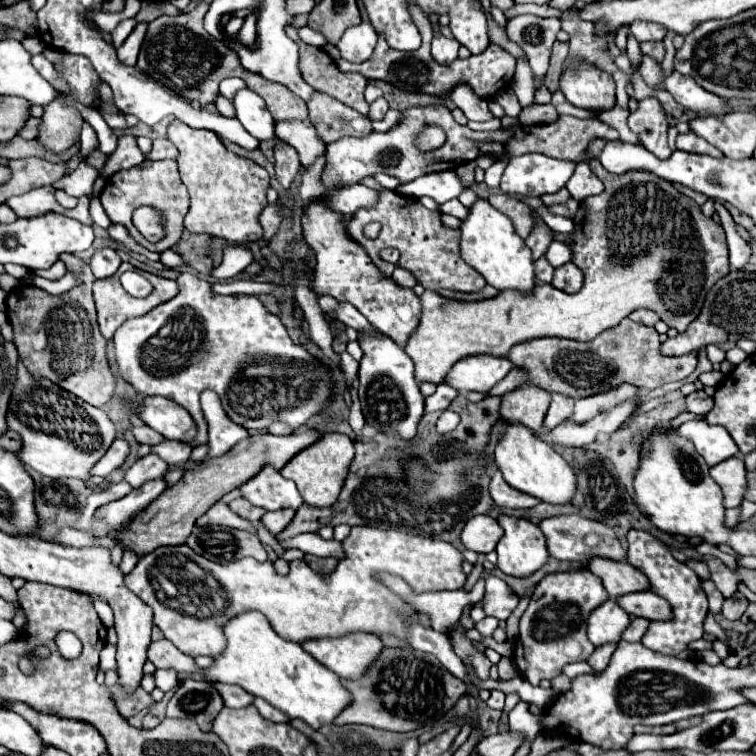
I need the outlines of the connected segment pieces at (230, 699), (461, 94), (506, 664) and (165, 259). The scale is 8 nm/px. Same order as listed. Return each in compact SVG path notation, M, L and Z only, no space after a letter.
M211 683L217 687L217 691L221 691L221 697L225 699L227 707L245 707L249 703L253 703L253 695L249 695L247 691L241 691L241 687L229 687L223 683Z
M465 83L457 85L449 93L449 99L465 113L465 117L469 121L489 121L489 119L493 119L493 113L489 111L487 101L481 99L481 97L477 97L473 93L473 89L469 85L465 85Z
M503 657L499 661L499 677L505 681L505 679L511 679L517 675L517 669L515 669L515 663L509 659L509 657Z
M167 249L160 253L160 261L164 265L167 265L170 268L180 267L184 265L184 261L181 259L181 256L174 252L172 249Z

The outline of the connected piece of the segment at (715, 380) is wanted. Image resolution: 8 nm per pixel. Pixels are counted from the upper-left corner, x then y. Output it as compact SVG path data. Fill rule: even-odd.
M709 371L700 375L699 380L704 386L716 387L723 381L724 375L720 371Z

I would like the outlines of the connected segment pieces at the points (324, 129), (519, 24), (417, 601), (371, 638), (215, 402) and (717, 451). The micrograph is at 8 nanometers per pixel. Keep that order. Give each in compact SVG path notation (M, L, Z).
M315 93L307 103L309 119L315 125L319 137L329 145L341 137L365 137L373 131L371 119L359 111L343 105L325 93Z
M517 15L507 23L507 37L517 43L535 73L535 81L541 83L551 57L551 47L561 29L557 17L537 17L537 15Z
M379 575L381 581L393 589L397 595L401 595L407 603L411 603L417 611L427 613L431 617L431 627L435 631L447 631L451 625L455 625L461 617L461 611L465 605L475 605L483 593L485 593L485 579L479 577L475 587L471 591L439 591L439 593L423 593L415 595L409 585L403 579L397 579L395 575Z
M351 633L337 639L313 639L301 645L341 679L361 679L365 667L383 651L383 641L371 633Z
M211 391L201 393L201 407L209 427L209 457L225 455L231 447L249 437L245 427L237 427L237 423L233 423L229 415L225 415L221 399L217 399L217 395L213 395Z
M703 419L685 421L683 425L679 425L679 435L687 437L695 445L697 453L701 453L701 457L707 461L709 467L739 453L735 441L725 431L725 427L709 425Z

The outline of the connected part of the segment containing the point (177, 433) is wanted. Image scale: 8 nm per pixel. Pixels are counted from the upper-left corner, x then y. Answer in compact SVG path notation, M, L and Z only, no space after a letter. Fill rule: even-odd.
M143 397L139 403L139 417L165 439L193 443L197 437L197 425L189 411L165 397Z

